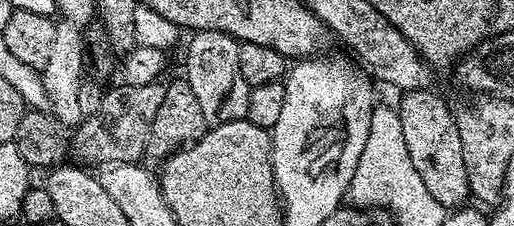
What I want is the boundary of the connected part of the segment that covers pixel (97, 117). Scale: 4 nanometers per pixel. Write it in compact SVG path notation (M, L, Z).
M121 84L119 88L109 88L102 99L102 107L75 126L73 133L76 134L70 137L70 149L76 152L77 162L88 167L121 165L139 162L140 156L143 158L147 154L150 127L154 127L154 115L158 115L158 107L162 107L164 85Z

